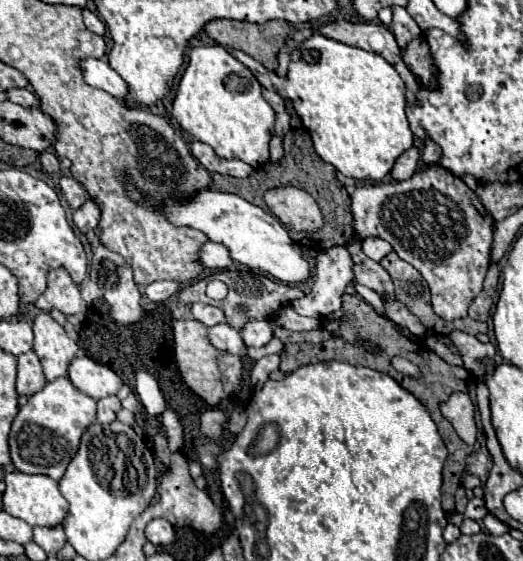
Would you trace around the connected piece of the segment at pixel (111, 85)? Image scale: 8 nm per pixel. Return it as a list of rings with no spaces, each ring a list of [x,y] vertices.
[[[86,59],[80,63],[82,73],[84,73],[84,81],[92,87],[104,89],[106,93],[110,93],[116,99],[126,99],[128,95],[128,83],[102,59]]]

